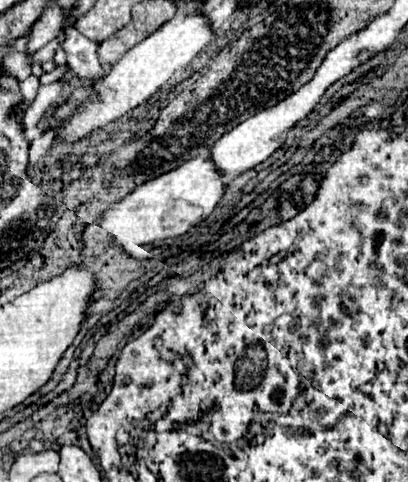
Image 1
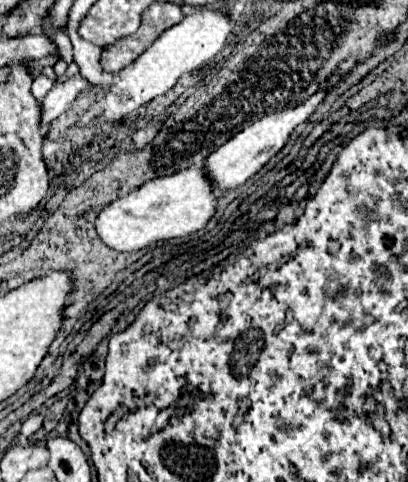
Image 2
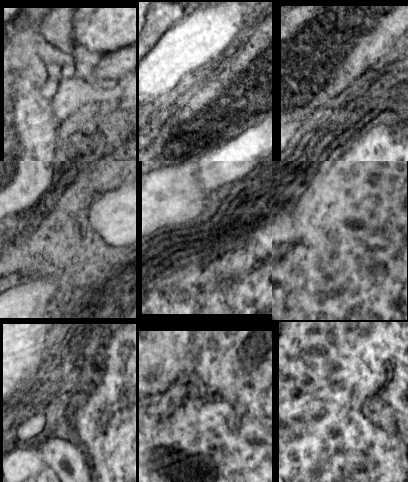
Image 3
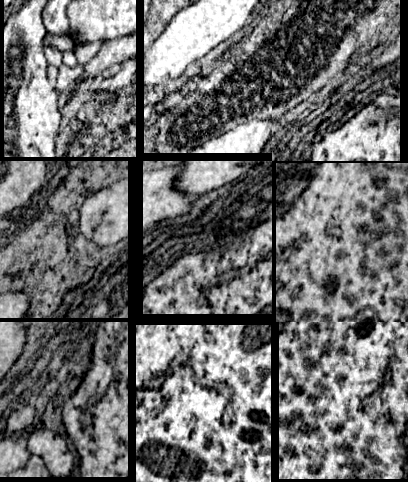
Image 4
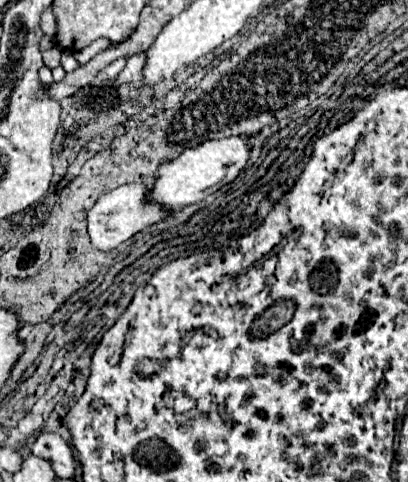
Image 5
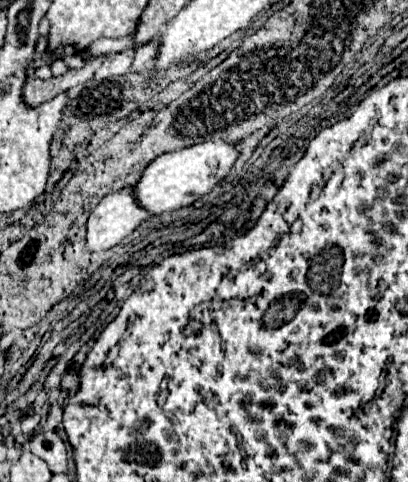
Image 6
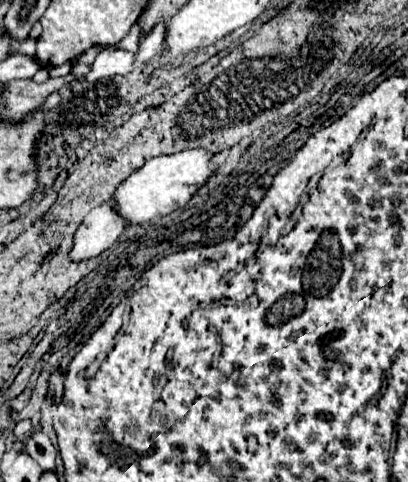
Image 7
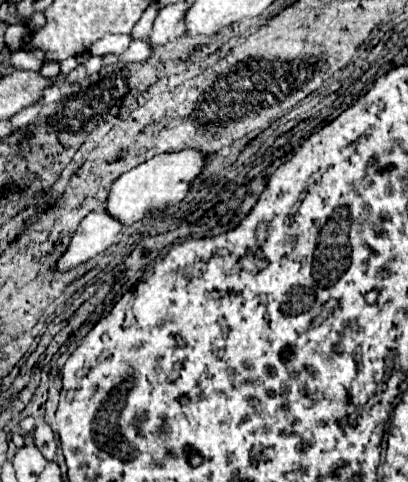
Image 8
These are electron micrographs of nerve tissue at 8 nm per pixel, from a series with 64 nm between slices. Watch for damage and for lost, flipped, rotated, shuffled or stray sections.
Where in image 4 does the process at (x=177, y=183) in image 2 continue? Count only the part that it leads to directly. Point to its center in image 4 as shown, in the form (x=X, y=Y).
(x=122, y=210)

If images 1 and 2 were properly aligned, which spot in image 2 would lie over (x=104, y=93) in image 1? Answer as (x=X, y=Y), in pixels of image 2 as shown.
(x=111, y=99)

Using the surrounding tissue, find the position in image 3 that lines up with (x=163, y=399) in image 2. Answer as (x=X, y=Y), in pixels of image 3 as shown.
(x=166, y=408)

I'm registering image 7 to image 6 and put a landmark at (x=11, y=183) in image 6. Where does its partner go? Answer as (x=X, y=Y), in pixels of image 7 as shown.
(x=5, y=188)

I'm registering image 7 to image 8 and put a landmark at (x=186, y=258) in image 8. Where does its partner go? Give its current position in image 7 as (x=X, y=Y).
(x=180, y=263)

